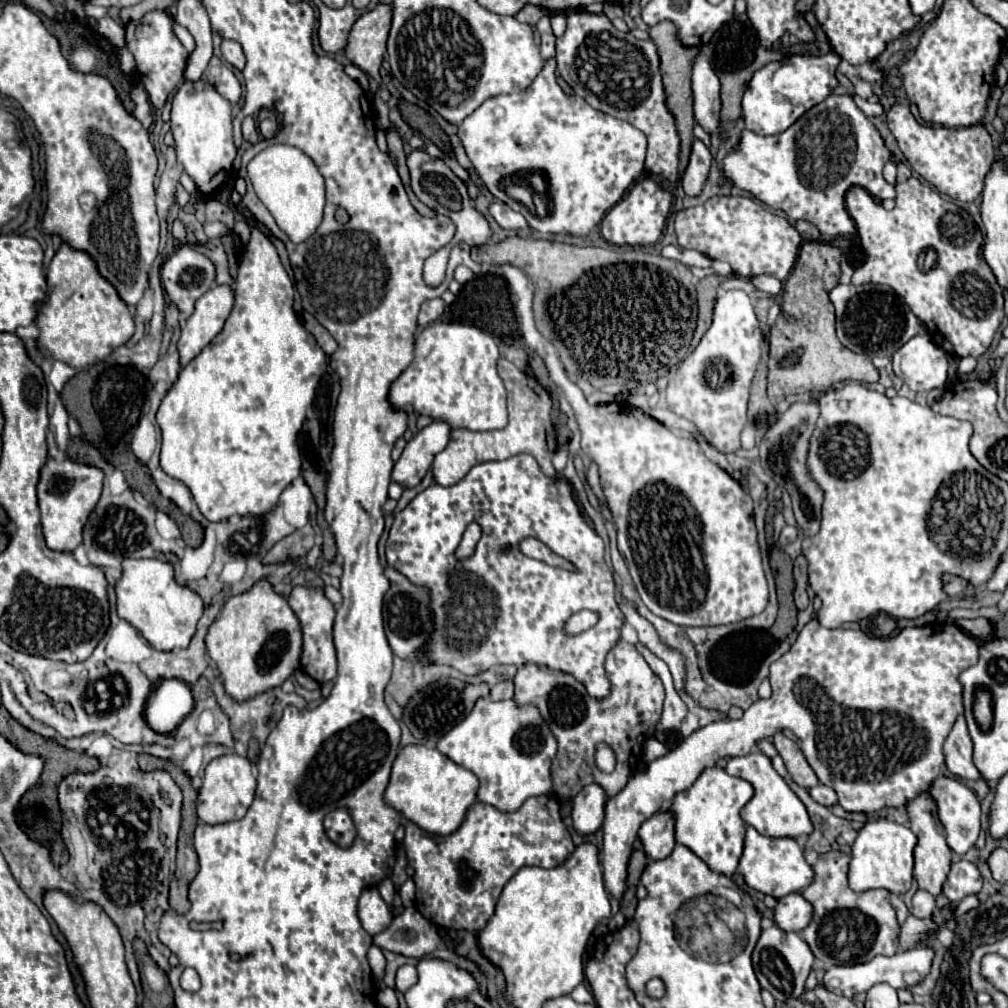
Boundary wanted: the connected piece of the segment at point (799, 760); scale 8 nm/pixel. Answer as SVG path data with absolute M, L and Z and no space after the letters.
M777 733L773 743L775 743L775 749L779 751L779 755L781 755L783 761L785 761L785 767L787 767L791 779L793 779L797 785L801 785L801 787L805 787L805 789L811 789L811 787L819 785L817 775L815 775L813 769L809 767L807 759L803 757L803 753L801 753L801 749L797 747L795 741L791 741L789 737L785 737L783 733Z

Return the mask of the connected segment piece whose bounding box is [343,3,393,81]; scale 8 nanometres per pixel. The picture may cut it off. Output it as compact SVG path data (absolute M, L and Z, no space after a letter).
M379 3L373 11L367 11L355 21L349 33L349 43L343 51L351 63L357 63L377 81L383 55L387 51L391 19L393 19L393 5Z

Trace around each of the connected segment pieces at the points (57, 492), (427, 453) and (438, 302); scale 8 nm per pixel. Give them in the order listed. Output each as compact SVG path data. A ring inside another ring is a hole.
M49 455L45 467L41 467L41 477L37 483L37 501L41 509L41 525L45 541L55 551L73 551L83 543L83 527L97 507L97 501L103 491L103 471L89 463L75 463L69 457L57 461Z
M433 421L423 427L405 447L401 459L393 467L393 479L403 487L415 487L425 477L433 457L445 449L451 435L451 425L445 421Z
M429 299L421 305L421 313L419 313L419 325L425 327L431 321L435 321L441 313L443 313L443 299Z

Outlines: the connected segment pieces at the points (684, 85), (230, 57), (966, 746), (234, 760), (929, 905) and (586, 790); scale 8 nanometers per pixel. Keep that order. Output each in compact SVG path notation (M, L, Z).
M669 21L657 23L655 27L651 27L649 29L649 35L651 35L653 43L659 49L663 85L665 85L665 93L667 93L667 107L675 115L681 143L687 147L693 141L693 127L695 127L695 117L693 117L693 91L691 91L691 69L693 69L693 59L697 57L699 51L695 47L683 47L683 43L677 43L677 27L673 27L673 23L669 23Z
M223 39L221 43L221 53L223 57L237 69L243 69L245 67L245 55L243 55L243 47L233 41L233 39Z
M959 717L943 745L947 769L961 779L983 779L973 763L973 741L969 739L965 717Z
M229 753L213 759L203 777L203 785L199 789L199 799L197 799L197 815L201 823L225 823L225 821L235 821L243 819L249 805L253 803L255 795L255 773L253 773L253 763L247 757Z
M917 891L915 897L913 897L913 909L911 913L917 917L917 919L929 919L933 915L933 909L935 909L935 897L927 891Z
M597 783L583 787L573 799L571 819L573 819L575 831L581 835L595 833L603 825L605 803L607 803L607 795L605 791L601 791L601 787L597 787Z

